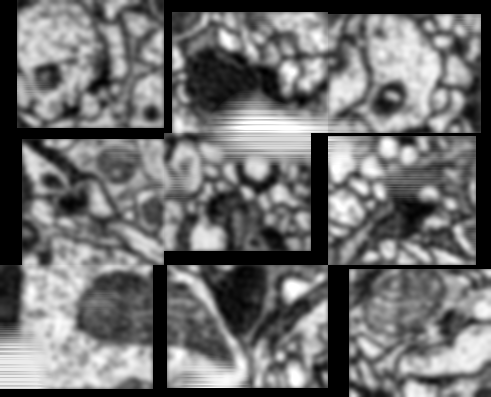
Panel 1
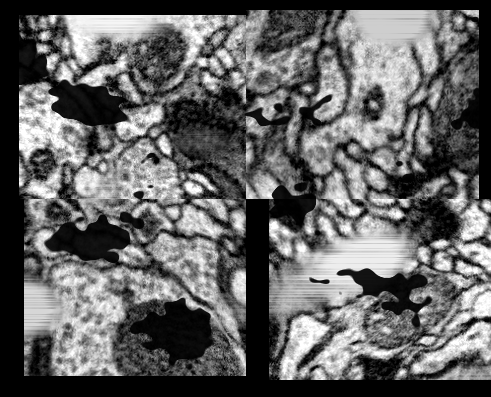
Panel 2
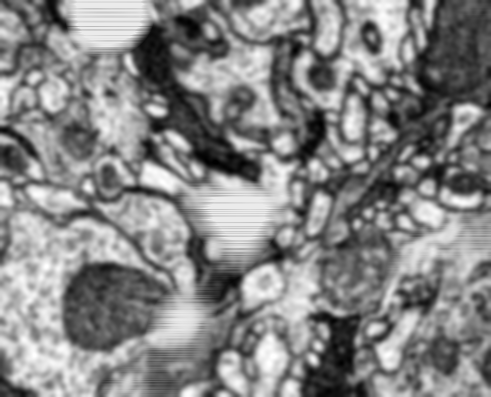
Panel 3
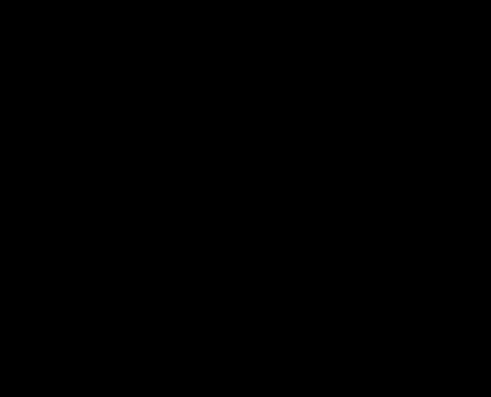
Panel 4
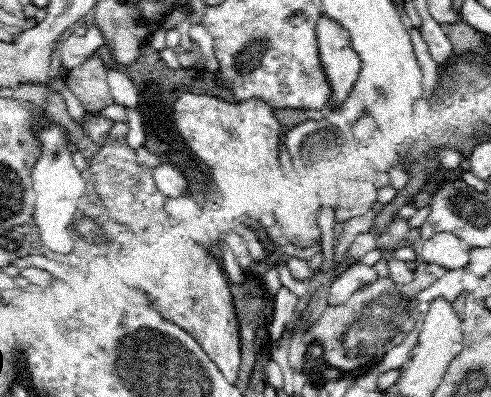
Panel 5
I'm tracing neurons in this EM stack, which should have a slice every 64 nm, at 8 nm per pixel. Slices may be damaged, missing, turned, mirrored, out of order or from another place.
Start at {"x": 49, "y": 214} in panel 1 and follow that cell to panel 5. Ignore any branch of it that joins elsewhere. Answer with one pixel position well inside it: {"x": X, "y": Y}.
{"x": 0, "y": 281}

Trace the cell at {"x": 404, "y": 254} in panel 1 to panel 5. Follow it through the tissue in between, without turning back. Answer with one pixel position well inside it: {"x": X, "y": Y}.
{"x": 398, "y": 269}

